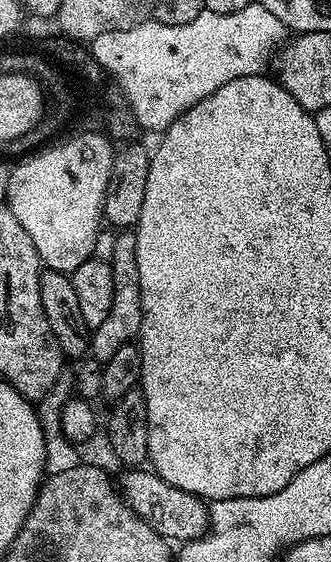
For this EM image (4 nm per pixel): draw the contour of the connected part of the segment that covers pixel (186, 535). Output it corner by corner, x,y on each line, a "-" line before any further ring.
129,470
124,473
123,496
129,509
170,542
197,540
209,530
209,509
206,501
187,490
171,486
152,470

